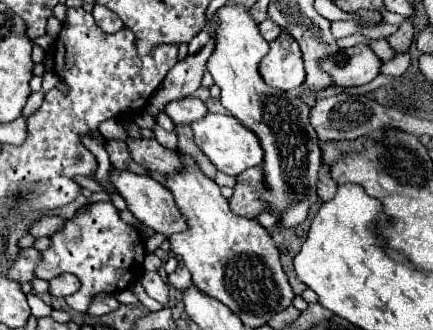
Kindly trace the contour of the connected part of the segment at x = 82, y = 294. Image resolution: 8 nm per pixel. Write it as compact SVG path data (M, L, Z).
M95 202L89 204L85 214L77 214L67 220L65 228L51 236L51 246L41 254L41 266L37 266L37 278L51 280L63 272L71 272L81 280L81 288L67 298L67 304L73 310L87 312L93 296L99 292L113 294L117 290L117 282L121 278L121 290L129 288L143 274L143 258L145 258L145 240L141 234L125 224L119 216L119 210L111 202Z

